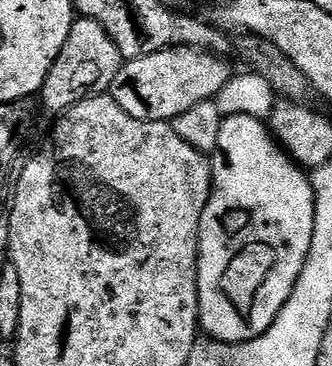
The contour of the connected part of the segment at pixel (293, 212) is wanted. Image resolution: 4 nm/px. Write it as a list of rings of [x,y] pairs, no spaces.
[[[229,115],[225,118],[222,129],[218,133],[218,145],[215,151],[211,152],[210,162],[212,164],[212,192],[200,218],[200,256],[196,262],[200,331],[207,338],[215,339],[218,343],[229,345],[248,343],[252,339],[257,339],[262,333],[266,333],[266,329],[270,329],[270,325],[274,325],[282,305],[286,305],[286,301],[302,273],[304,262],[307,261],[310,253],[310,241],[314,237],[316,198],[314,197],[311,178],[297,166],[292,156],[276,142],[271,130],[266,126],[265,120],[255,119],[253,115]]]

